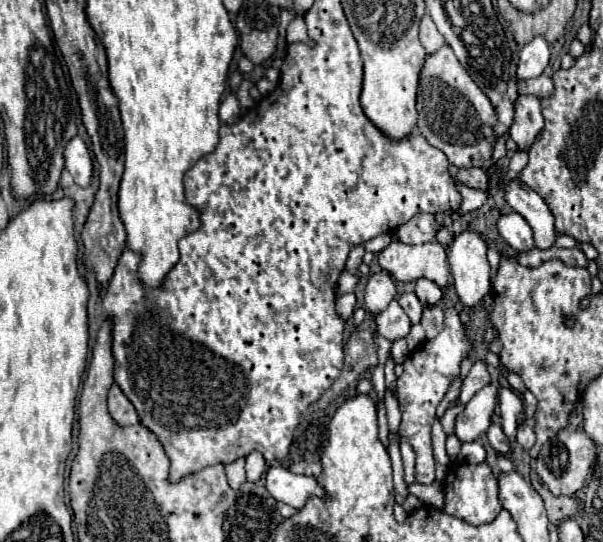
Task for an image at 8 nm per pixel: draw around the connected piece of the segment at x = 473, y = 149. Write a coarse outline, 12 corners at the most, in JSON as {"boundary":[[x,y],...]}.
{"boundary":[[444,45],[418,85],[418,127],[456,167],[490,169],[494,105]]}

